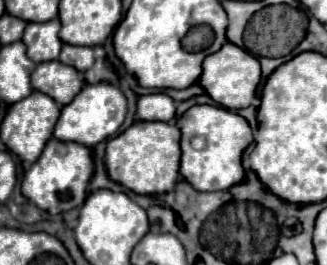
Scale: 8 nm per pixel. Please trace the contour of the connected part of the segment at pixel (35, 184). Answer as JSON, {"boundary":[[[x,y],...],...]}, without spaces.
{"boundary":[[[52,138],[48,140],[38,162],[32,164],[30,170],[24,174],[22,194],[28,198],[28,202],[36,204],[40,210],[46,210],[50,214],[68,212],[84,204],[92,172],[94,172],[94,164],[92,164],[90,148],[74,144],[74,142],[60,142]]]}

